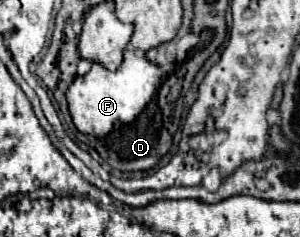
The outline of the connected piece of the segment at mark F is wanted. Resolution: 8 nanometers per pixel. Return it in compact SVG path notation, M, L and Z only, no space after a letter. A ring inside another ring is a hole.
M134 49L124 51L124 61L116 71L108 71L100 63L94 63L92 69L86 75L76 77L70 89L66 91L70 115L76 129L86 135L104 137L112 129L132 123L144 111L152 95L158 91L160 81L162 81L160 67L150 63L144 53Z

